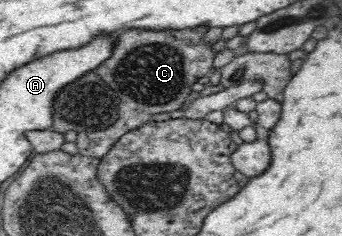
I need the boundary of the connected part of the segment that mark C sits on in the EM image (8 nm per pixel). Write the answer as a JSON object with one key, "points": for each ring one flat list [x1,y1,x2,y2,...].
{"points":[[208,26,186,30,138,30,128,28,118,36,116,52,104,62,96,74,108,84,119,100,119,115,115,123,104,130,78,133,75,143,79,153,92,158,102,158,110,152,120,136,140,128,155,114,182,109,192,84,213,72,216,53,210,43,202,40]]}

